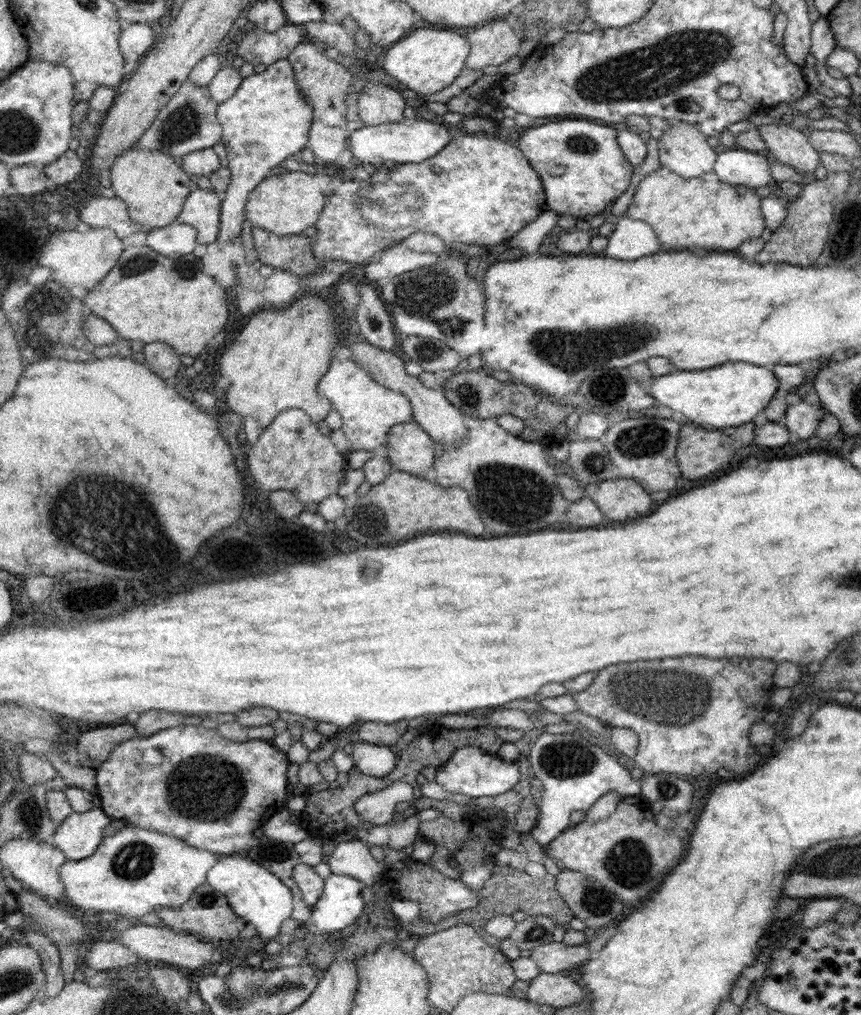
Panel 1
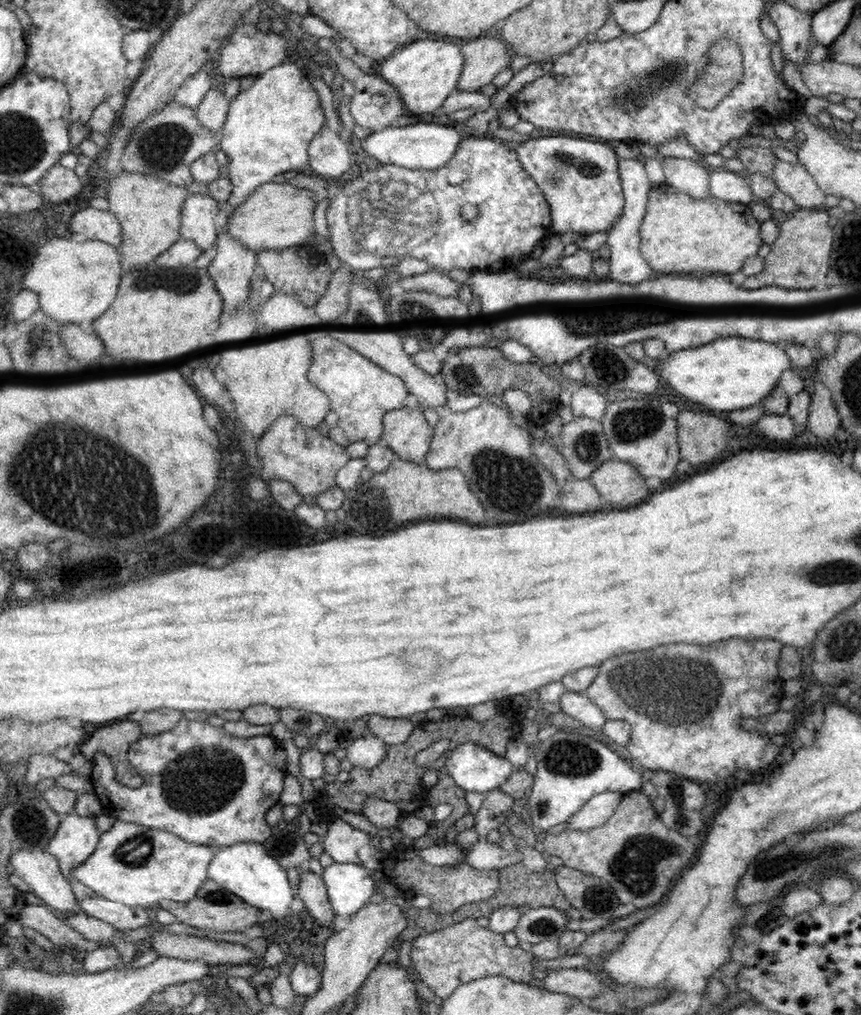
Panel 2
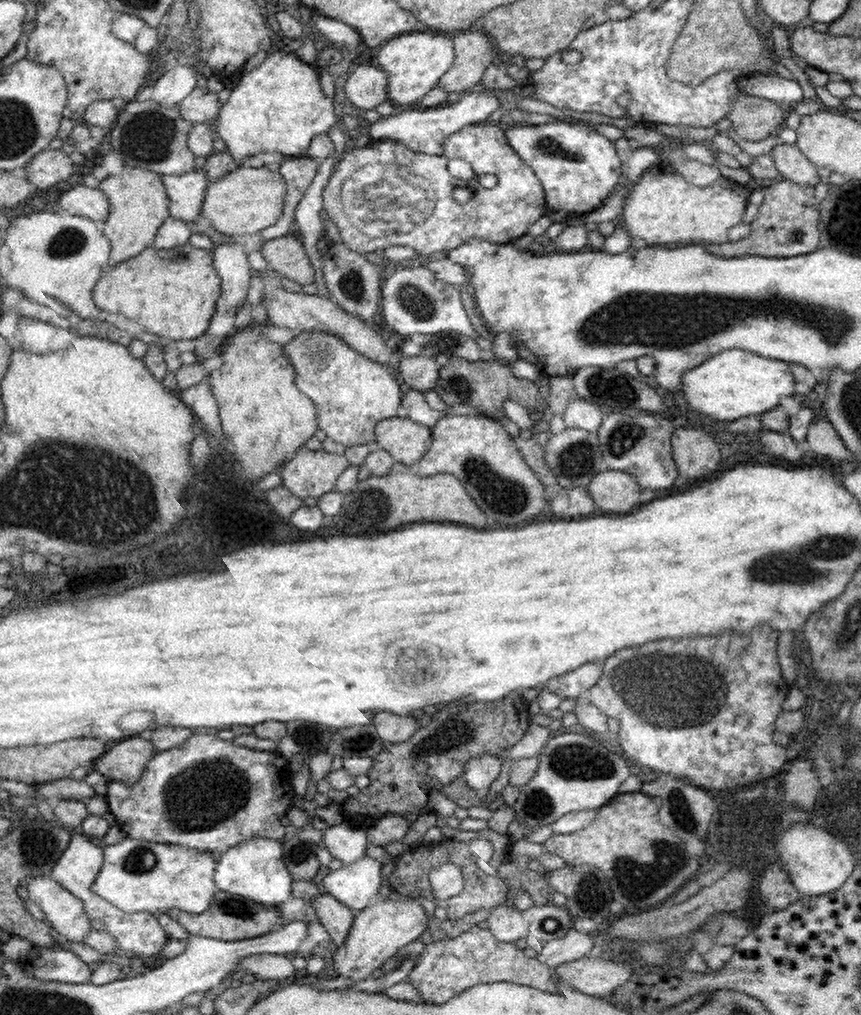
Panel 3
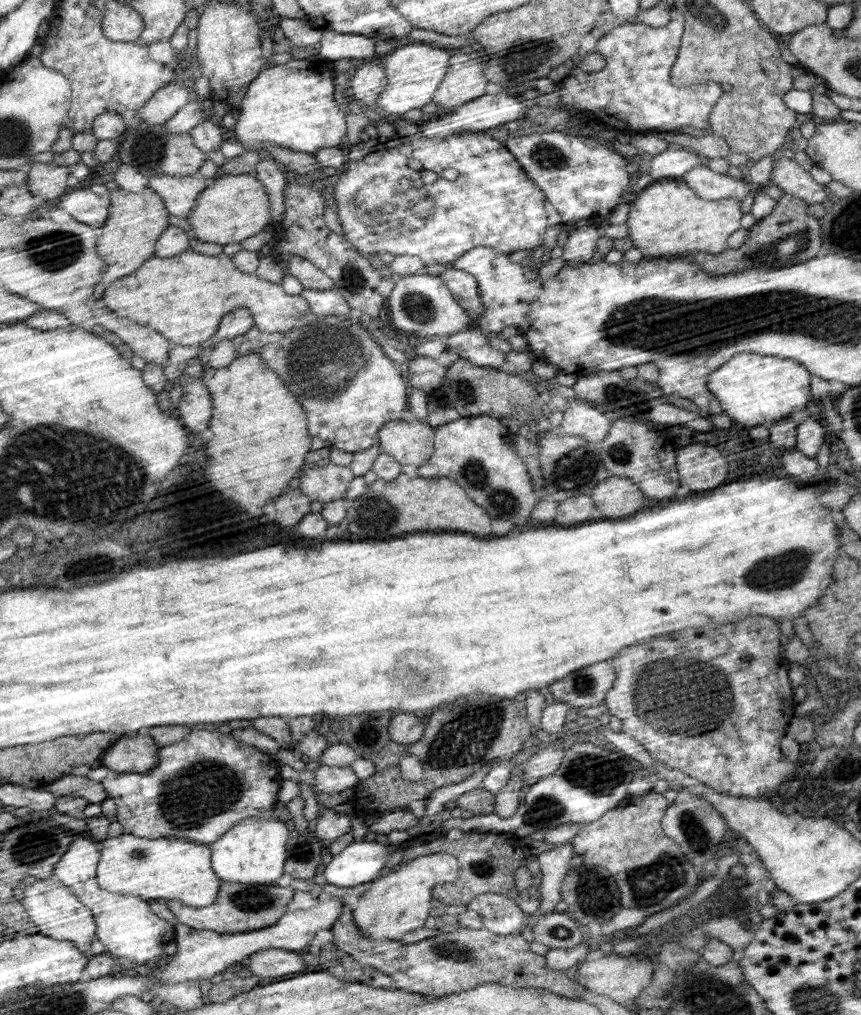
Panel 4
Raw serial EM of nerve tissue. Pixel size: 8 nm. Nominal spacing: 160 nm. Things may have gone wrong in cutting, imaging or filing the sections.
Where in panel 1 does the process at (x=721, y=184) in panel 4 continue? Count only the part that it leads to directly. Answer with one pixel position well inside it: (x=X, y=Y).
(x=683, y=150)

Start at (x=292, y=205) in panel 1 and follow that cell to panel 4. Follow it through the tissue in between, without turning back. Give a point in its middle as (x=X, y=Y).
(x=235, y=207)

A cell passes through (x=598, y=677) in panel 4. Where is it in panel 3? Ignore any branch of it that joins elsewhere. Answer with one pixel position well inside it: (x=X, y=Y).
(x=574, y=685)

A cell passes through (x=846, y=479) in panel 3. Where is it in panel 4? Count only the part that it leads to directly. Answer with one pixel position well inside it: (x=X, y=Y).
(x=860, y=515)

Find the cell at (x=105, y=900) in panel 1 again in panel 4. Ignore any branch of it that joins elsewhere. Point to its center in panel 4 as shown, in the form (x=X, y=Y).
(x=168, y=869)

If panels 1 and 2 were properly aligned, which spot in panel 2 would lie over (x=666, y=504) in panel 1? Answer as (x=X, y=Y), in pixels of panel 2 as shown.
(x=665, y=491)

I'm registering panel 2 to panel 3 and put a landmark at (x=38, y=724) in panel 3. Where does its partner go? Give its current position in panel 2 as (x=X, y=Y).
(x=32, y=710)

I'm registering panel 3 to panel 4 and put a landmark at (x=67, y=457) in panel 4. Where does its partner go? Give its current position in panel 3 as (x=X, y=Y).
(x=72, y=463)

